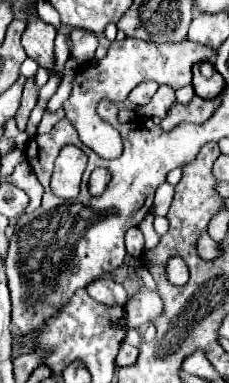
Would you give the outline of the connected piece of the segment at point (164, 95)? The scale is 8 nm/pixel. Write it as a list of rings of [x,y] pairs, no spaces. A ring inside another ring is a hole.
[[[160,86],[156,93],[151,98],[151,101],[138,108],[138,114],[150,118],[150,116],[158,116],[158,118],[164,118],[166,116],[166,110],[176,102],[174,98],[174,90],[168,88],[168,86]]]

